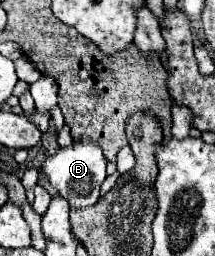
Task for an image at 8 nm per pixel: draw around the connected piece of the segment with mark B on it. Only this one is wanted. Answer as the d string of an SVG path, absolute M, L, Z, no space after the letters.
M72 141L68 147L60 147L54 155L50 155L42 167L48 181L54 189L70 201L70 207L92 207L100 199L100 185L106 179L106 159L102 149L96 143L76 143Z

